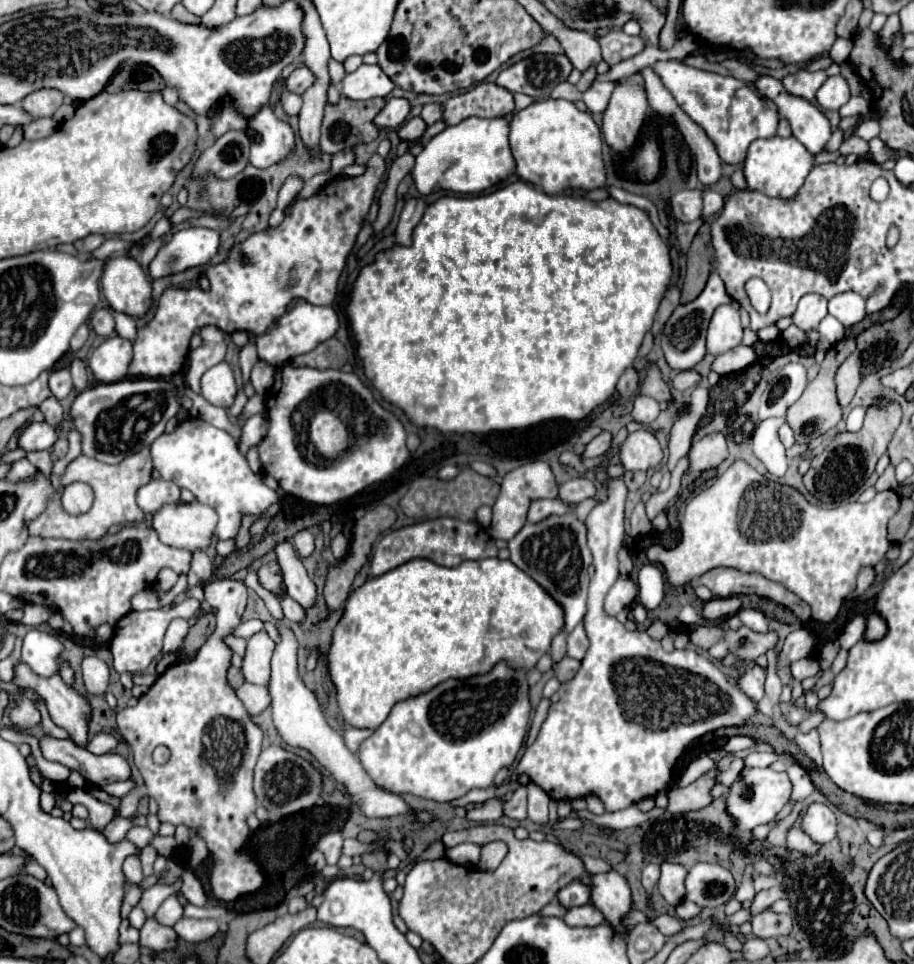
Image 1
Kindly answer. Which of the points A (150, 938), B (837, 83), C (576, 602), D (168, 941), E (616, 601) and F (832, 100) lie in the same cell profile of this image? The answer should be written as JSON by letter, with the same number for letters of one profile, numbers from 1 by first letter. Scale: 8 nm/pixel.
{"A":1,"B":2,"C":3,"D":1,"E":4,"F":2}

